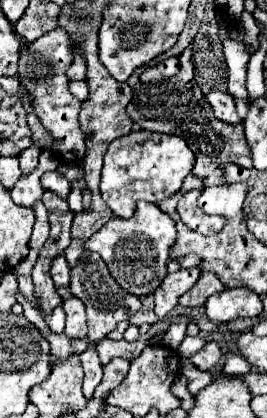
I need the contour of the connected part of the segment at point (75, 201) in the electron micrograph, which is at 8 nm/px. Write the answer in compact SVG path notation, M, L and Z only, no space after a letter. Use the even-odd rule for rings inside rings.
M79 182L71 184L71 188L73 188L73 190L71 190L67 202L69 202L69 206L73 208L73 214L77 214L79 210L83 210L83 206L81 206L81 188L79 188Z

